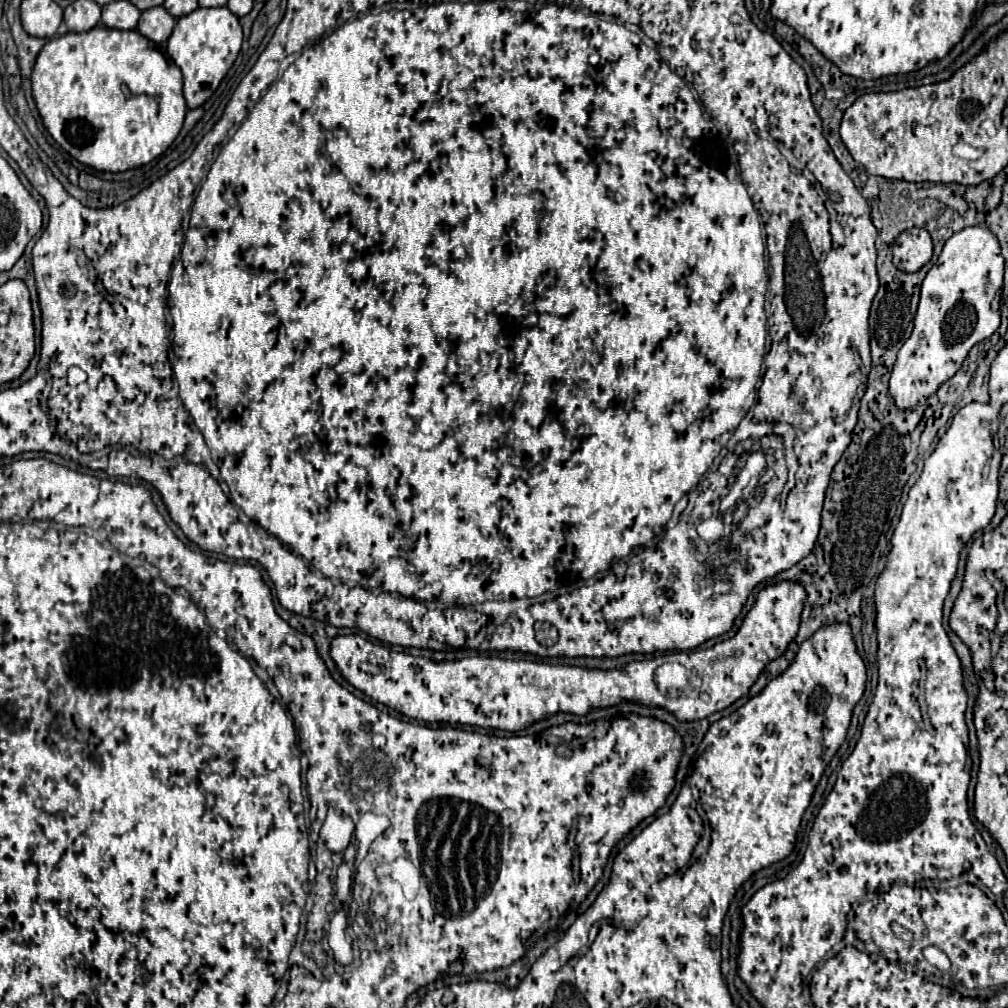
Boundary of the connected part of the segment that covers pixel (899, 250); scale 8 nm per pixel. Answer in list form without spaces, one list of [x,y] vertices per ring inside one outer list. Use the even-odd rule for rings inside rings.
[[[908,228],[894,242],[894,266],[904,272],[918,272],[932,258],[932,238],[924,228]]]

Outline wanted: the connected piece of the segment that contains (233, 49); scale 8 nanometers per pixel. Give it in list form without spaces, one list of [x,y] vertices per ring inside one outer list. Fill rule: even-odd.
[[[196,8],[192,14],[178,18],[172,36],[166,42],[166,52],[184,76],[184,98],[188,110],[202,106],[222,78],[232,68],[242,46],[242,26],[238,18],[226,8]]]

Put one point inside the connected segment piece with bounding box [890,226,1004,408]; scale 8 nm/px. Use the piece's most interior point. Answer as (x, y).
(961, 298)

